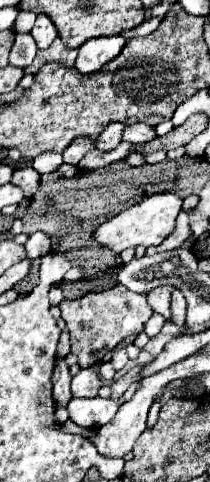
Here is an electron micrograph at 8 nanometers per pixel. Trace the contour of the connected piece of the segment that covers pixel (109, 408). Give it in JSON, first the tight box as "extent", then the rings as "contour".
{"extent":[69,382,139,428],"contour":[[[139,382],[133,383],[119,398],[119,400],[105,400],[105,398],[73,398],[69,402],[69,418],[83,428],[99,428],[101,424],[107,424],[113,420],[117,408],[121,404],[130,400],[137,388]]]}

